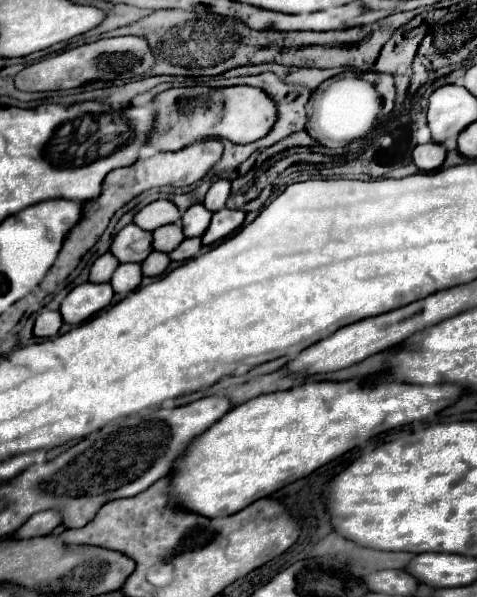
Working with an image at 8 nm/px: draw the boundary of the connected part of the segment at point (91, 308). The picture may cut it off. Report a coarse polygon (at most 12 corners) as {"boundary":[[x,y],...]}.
{"boundary":[[109,282],[75,286],[61,302],[67,324],[83,324],[113,300]]}

